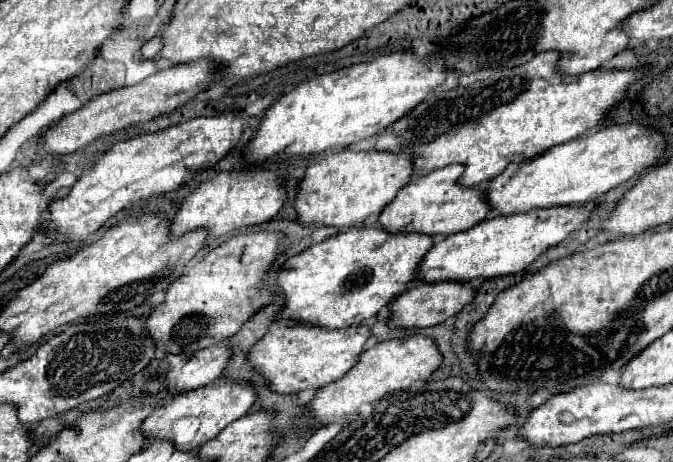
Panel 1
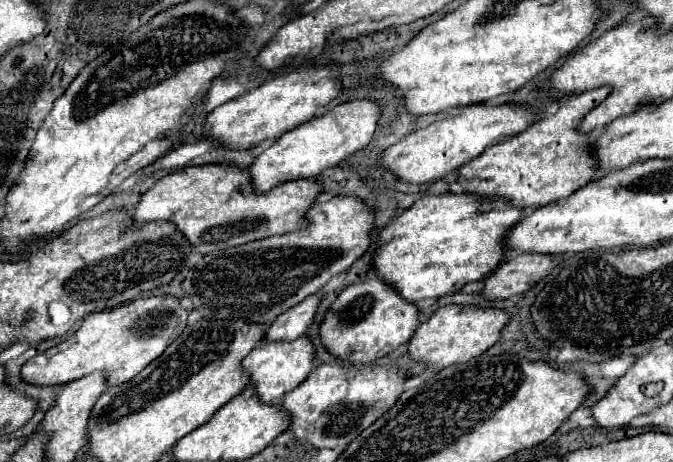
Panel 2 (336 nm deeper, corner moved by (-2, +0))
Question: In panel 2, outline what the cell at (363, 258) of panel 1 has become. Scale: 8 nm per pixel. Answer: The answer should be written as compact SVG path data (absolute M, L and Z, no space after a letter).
M444 193L434 197L424 197L416 201L408 211L396 217L382 233L380 247L374 255L374 265L378 269L378 277L396 287L396 291L406 301L422 301L430 297L444 297L448 293L458 293L466 283L482 281L488 273L496 271L500 261L506 255L504 239L506 233L516 225L524 215L522 207L512 205L504 197L478 197L472 193Z

